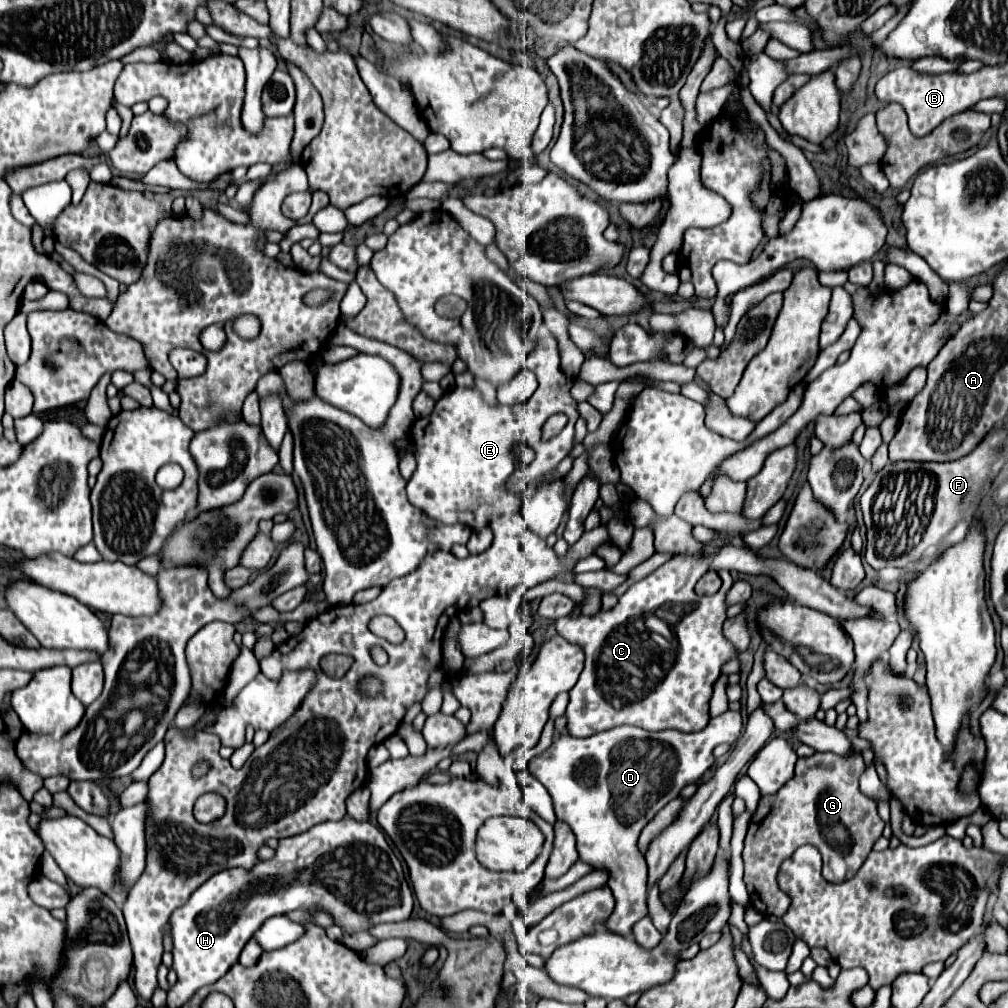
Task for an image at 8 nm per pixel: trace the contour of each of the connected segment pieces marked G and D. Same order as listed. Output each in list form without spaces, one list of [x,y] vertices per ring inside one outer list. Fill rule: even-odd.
[[[815,753],[811,757],[799,757],[795,775],[789,779],[781,791],[775,797],[765,797],[761,799],[751,823],[749,831],[745,837],[745,849],[743,849],[743,863],[745,863],[745,875],[743,881],[747,885],[749,897],[755,899],[751,901],[753,907],[761,915],[785,915],[789,909],[789,895],[779,889],[777,883],[777,873],[779,867],[785,859],[797,851],[797,847],[811,843],[815,845],[821,855],[823,855],[823,877],[831,883],[841,883],[851,879],[857,869],[865,863],[867,855],[873,849],[873,843],[881,837],[885,821],[877,813],[877,805],[873,799],[861,793],[859,789],[859,777],[865,773],[865,763],[859,755],[851,757],[839,757],[835,753]]]
[[[727,711],[719,717],[713,717],[709,725],[697,733],[681,733],[675,729],[665,729],[661,733],[649,733],[647,729],[637,729],[637,727],[617,727],[609,729],[605,733],[595,733],[593,737],[577,739],[569,735],[561,735],[553,745],[533,761],[529,761],[529,771],[543,783],[543,787],[549,791],[553,797],[553,807],[555,815],[559,821],[569,823],[571,831],[577,837],[577,851],[579,859],[589,863],[591,867],[605,867],[609,869],[609,879],[607,885],[613,889],[615,898],[615,911],[607,919],[607,929],[629,935],[631,927],[648,914],[647,891],[648,891],[648,867],[644,855],[635,849],[637,837],[643,831],[643,827],[675,797],[679,797],[681,789],[687,783],[699,781],[699,777],[715,763],[713,749],[719,743],[735,743],[741,735],[743,721],[739,711]],[[581,769],[597,769],[595,773],[595,785],[585,783]]]

